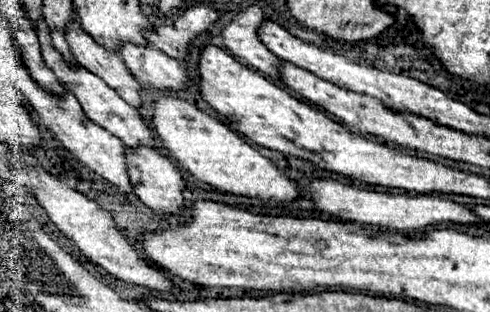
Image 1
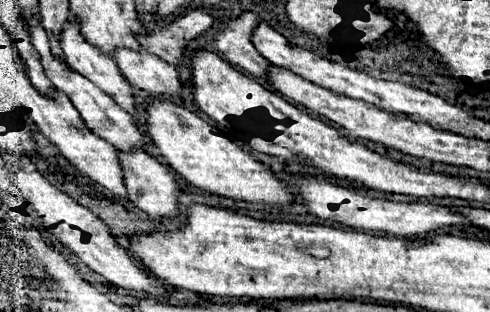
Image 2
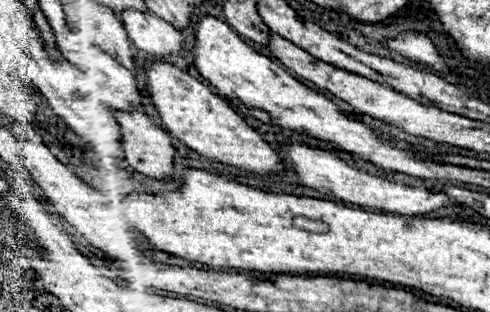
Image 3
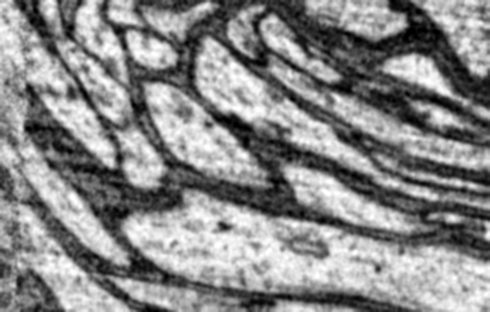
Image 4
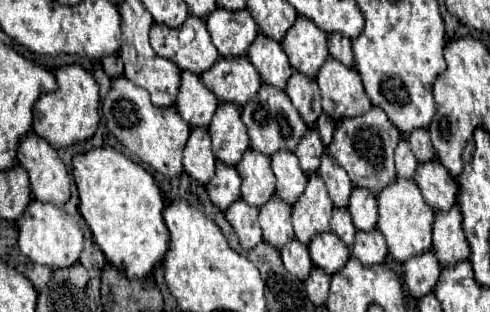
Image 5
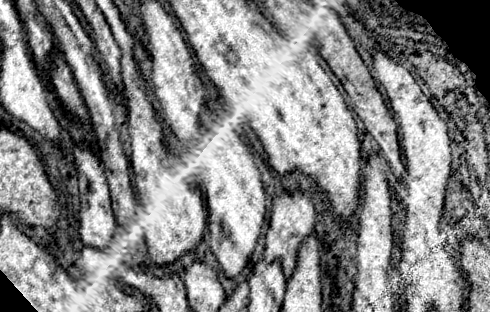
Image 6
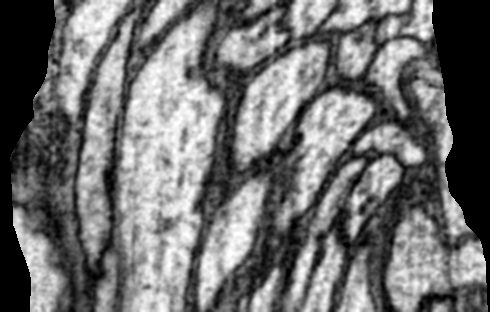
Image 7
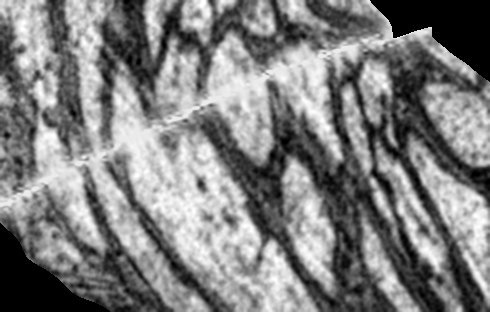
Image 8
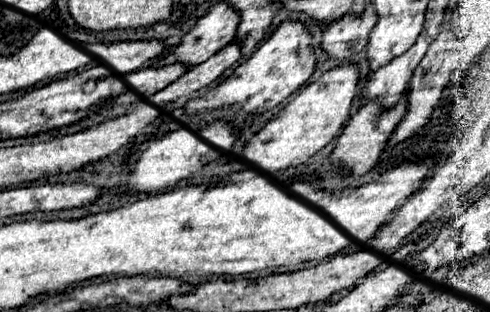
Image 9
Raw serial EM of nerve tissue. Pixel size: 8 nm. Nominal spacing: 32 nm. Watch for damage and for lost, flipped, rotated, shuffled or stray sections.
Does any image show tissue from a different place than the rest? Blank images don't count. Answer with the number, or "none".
5

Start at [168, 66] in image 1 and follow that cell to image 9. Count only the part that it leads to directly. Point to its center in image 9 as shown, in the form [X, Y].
[346, 38]

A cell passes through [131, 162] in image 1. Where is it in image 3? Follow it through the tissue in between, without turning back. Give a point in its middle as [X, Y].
[149, 150]

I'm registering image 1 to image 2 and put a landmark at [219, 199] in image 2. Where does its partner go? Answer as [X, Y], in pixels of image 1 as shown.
[219, 190]

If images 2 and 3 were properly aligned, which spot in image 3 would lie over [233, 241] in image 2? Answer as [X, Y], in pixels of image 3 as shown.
[232, 213]

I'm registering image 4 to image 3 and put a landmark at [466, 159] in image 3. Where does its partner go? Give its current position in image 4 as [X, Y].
[466, 184]

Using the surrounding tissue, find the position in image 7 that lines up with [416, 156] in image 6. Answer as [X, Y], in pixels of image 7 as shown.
[102, 25]

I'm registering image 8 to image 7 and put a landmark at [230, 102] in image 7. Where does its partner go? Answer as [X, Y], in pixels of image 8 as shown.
[215, 137]

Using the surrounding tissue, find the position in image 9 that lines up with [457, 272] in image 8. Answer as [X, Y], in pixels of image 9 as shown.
[35, 95]

